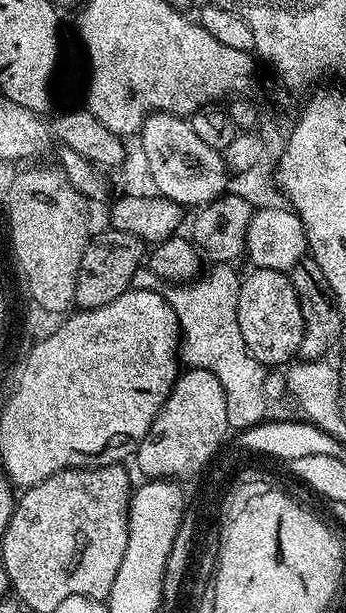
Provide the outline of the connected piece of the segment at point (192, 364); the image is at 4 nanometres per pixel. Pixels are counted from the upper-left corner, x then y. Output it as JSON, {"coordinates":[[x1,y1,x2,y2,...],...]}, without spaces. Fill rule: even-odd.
{"coordinates":[[212,266,195,280,177,283,167,289,166,299,169,306,180,323,180,335,182,337,178,349,181,361,185,360,188,368,201,368,210,370,218,382,222,382,222,390,226,394,226,418,229,429,243,430,252,428,255,424,265,419,264,410,266,400,264,398,264,372,265,365,250,354,246,341,242,338,242,330,238,330,238,294,240,293,241,273,236,273,232,266]]}

